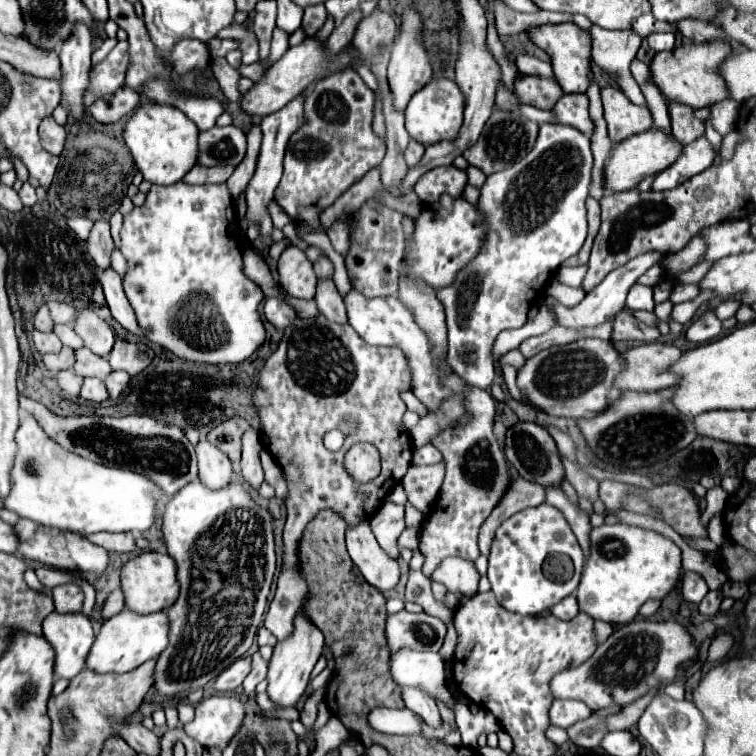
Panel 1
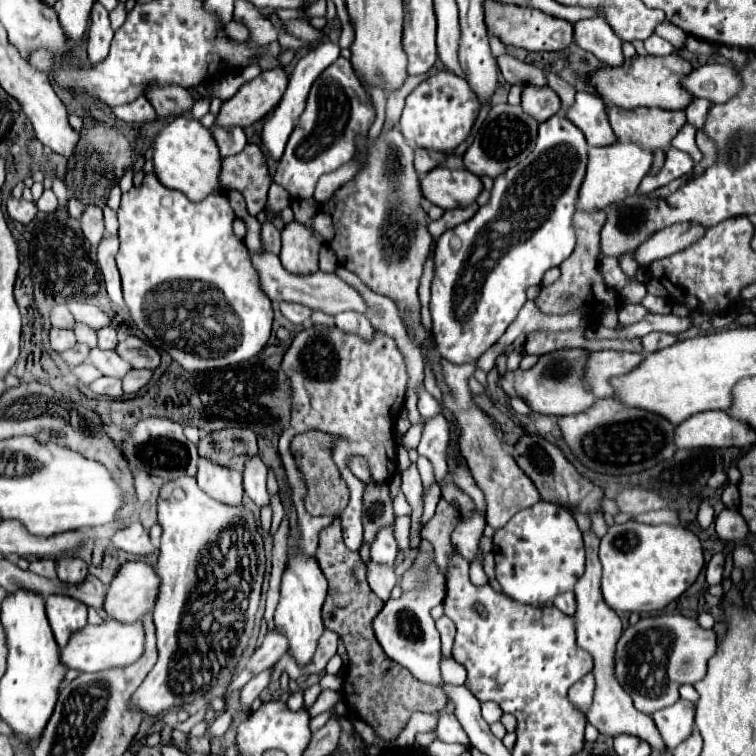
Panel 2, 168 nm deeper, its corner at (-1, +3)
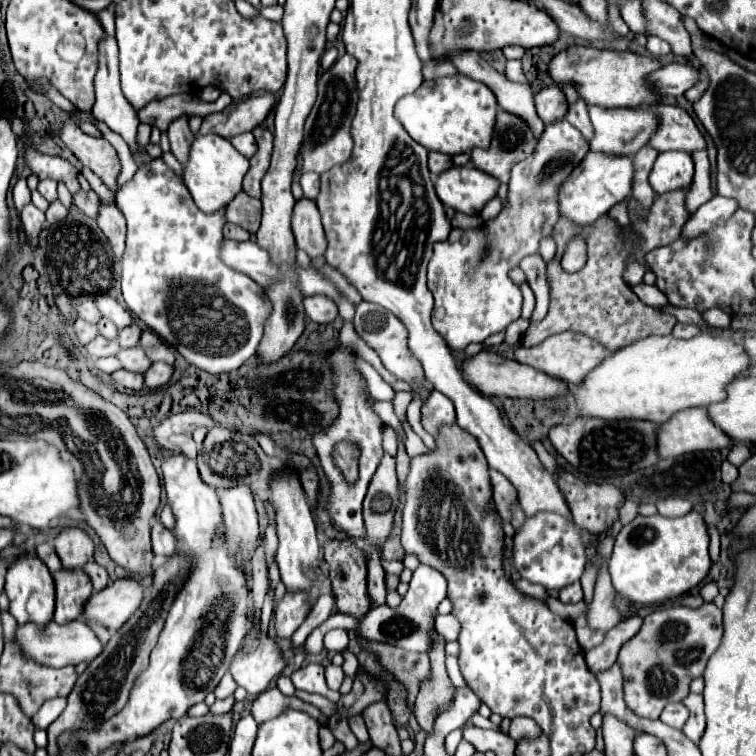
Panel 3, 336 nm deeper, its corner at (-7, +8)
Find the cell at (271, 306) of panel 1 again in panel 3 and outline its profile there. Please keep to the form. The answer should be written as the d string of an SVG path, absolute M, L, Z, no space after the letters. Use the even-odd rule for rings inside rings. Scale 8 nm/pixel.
M308 296L304 298L306 316L318 324L330 324L338 316L338 306L328 296Z

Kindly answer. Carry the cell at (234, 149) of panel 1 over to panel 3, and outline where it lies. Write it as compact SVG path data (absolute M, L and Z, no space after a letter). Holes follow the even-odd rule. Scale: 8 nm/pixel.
M244 132L244 134L240 134L240 136L234 136L234 138L230 138L230 142L232 142L232 146L236 146L238 152L244 154L246 158L252 158L252 156L256 154L256 140L254 140L252 132Z

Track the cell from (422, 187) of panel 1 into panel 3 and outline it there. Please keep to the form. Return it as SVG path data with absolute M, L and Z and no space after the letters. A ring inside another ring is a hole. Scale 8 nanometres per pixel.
M452 166L436 178L434 186L444 206L468 216L476 216L496 196L500 182L474 166Z

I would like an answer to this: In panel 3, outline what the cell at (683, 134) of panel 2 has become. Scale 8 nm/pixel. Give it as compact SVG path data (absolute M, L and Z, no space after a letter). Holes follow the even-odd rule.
M694 152L692 158L696 164L696 174L694 174L694 184L686 194L686 202L684 202L688 214L700 208L700 204L708 202L714 196L710 188L710 160L707 152Z

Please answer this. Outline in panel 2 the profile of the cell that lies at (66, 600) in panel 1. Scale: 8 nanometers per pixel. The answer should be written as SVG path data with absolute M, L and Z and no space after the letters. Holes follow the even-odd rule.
M64 557L58 561L58 579L62 583L80 585L86 579L86 575L88 575L88 571L86 571L86 563L82 559Z

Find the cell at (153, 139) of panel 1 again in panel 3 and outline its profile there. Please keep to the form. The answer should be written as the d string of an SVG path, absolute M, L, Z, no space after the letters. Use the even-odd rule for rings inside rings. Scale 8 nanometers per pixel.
M216 134L196 136L192 148L190 148L190 160L184 166L184 184L190 190L196 206L206 212L218 212L220 208L228 206L234 196L242 190L242 180L250 168L250 162L246 156L242 156L230 140L224 140Z

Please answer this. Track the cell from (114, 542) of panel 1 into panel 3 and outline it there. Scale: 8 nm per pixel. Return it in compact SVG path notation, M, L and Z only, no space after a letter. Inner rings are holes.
M160 522L152 526L152 548L156 556L172 556L176 552L176 536Z

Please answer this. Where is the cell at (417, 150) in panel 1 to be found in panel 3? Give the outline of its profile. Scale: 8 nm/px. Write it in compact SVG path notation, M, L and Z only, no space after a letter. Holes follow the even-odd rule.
M430 152L428 156L428 166L430 166L430 172L432 176L440 176L440 172L448 170L452 166L452 158L446 156L446 154L440 154L440 152Z

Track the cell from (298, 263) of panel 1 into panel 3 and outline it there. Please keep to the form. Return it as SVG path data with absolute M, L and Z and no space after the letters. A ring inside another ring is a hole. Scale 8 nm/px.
M300 198L292 214L292 230L296 236L296 246L304 250L310 258L318 258L326 250L326 238L320 222L320 212L314 200Z

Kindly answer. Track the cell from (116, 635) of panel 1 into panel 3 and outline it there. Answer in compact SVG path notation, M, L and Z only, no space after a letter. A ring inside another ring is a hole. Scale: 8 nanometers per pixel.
M54 620L48 622L48 628L36 628L36 624L24 624L24 626L16 626L16 636L14 642L18 644L20 652L44 666L52 666L52 668L62 668L62 666L74 666L80 662L92 662L100 652L102 652L102 644L96 638L96 634L86 626L84 620L72 620L72 624L56 624Z

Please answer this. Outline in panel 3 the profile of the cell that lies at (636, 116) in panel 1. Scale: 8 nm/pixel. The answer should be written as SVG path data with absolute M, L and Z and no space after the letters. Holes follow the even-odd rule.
M660 104L658 114L660 114L660 126L650 140L652 148L656 148L658 152L678 150L688 154L696 150L706 150L706 140L686 110L678 106Z

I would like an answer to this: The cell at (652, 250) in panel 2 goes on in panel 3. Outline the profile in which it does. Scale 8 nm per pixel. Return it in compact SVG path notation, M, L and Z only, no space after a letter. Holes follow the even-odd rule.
M714 196L710 202L702 204L686 222L682 236L684 238L696 238L704 232L708 232L710 228L724 224L734 212L738 210L736 200L728 200L724 196Z

